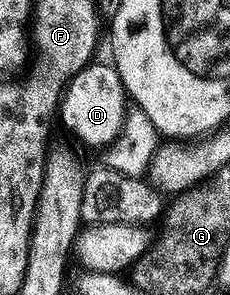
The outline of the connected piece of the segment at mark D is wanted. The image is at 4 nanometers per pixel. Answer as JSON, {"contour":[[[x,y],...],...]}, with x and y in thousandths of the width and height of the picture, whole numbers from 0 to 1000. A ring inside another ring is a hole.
{"contour":[[[400,214],[361,231],[330,261],[291,278],[265,332],[274,383],[309,441],[326,444],[378,492],[461,498],[517,461],[535,437],[535,400],[561,369],[561,332],[535,298],[535,275],[496,217]]]}

